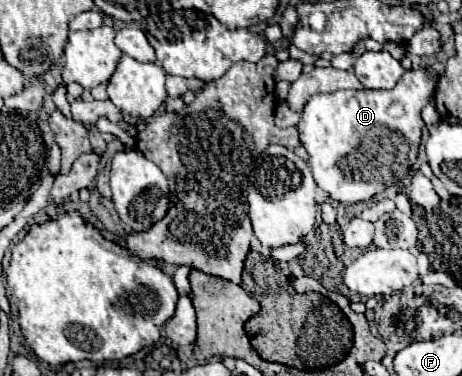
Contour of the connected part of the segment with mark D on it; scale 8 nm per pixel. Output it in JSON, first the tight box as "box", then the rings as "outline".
{"box":[298,61,446,203],"outline":[[[432,61],[428,67],[406,71],[394,89],[358,89],[358,91],[334,91],[316,93],[304,105],[302,117],[298,121],[300,143],[306,147],[310,159],[310,169],[320,189],[324,189],[332,199],[340,203],[360,203],[376,193],[384,191],[388,185],[404,179],[416,161],[420,135],[422,135],[422,115],[420,111],[430,105],[436,83],[442,77],[446,65],[442,61]]]}

